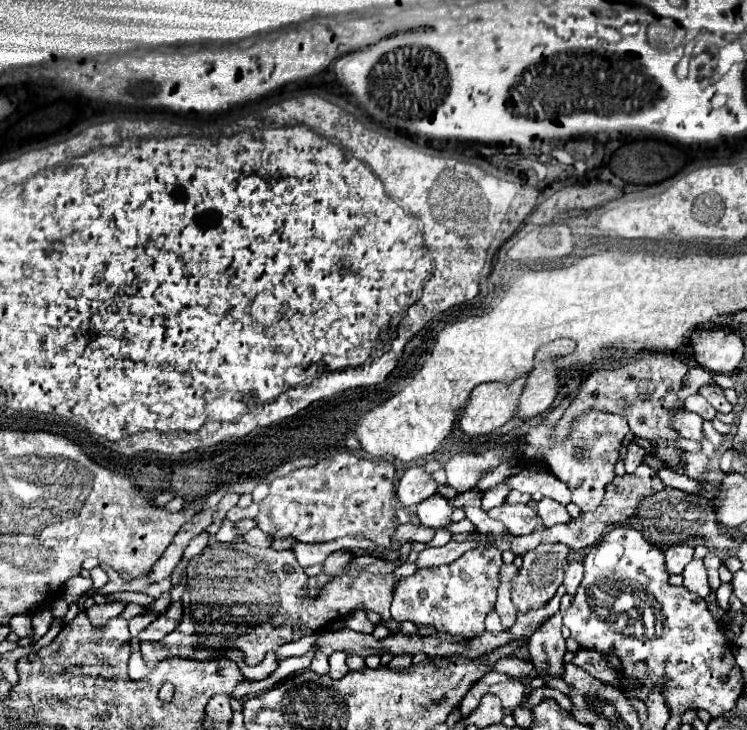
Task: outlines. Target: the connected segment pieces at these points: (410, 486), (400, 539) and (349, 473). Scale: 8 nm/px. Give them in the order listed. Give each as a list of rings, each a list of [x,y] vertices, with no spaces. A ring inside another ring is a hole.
[[[413,467],[405,471],[401,481],[397,483],[397,499],[407,507],[419,505],[427,497],[435,495],[435,491],[437,483],[431,479],[431,475],[425,473],[423,467]]]
[[[411,523],[399,525],[397,535],[393,539],[393,549],[399,549],[405,543],[429,543],[433,539],[435,531],[429,527],[415,527]]]
[[[337,453],[315,467],[297,469],[271,481],[271,493],[259,503],[257,527],[275,537],[293,537],[303,543],[323,543],[345,535],[363,535],[381,547],[391,547],[395,535],[393,507],[395,467],[389,461],[373,461],[355,453]]]

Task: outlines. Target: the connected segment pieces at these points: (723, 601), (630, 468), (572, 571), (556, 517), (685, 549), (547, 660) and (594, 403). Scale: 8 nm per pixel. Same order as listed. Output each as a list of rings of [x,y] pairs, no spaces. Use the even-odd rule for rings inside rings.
[[[722,583],[715,591],[715,595],[717,595],[717,605],[719,605],[723,611],[729,611],[729,598],[731,597],[731,594],[731,583]]]
[[[631,443],[629,449],[627,449],[627,459],[625,459],[625,469],[627,469],[627,473],[633,473],[633,471],[643,463],[645,455],[647,455],[645,447],[641,447],[641,445],[637,445],[637,443]]]
[[[579,561],[569,563],[565,569],[565,581],[563,581],[569,595],[575,595],[581,579],[583,579],[583,563],[579,563]]]
[[[543,499],[537,503],[537,515],[541,517],[545,527],[553,527],[557,523],[569,523],[569,513],[563,505],[553,499]]]
[[[683,543],[683,545],[675,545],[675,547],[669,547],[665,557],[667,557],[667,571],[671,575],[681,575],[685,565],[693,559],[693,547],[689,543]]]
[[[561,613],[549,617],[531,637],[529,637],[529,657],[539,675],[563,677],[565,661],[563,655],[567,651],[565,639],[561,635]]]
[[[649,353],[629,365],[619,365],[615,369],[599,369],[591,373],[591,377],[583,383],[583,387],[577,391],[575,399],[563,413],[563,417],[557,421],[553,439],[561,443],[561,439],[569,437],[569,427],[573,419],[579,419],[589,409],[601,409],[605,413],[621,413],[627,417],[632,433],[640,438],[650,441],[653,445],[664,445],[656,447],[656,456],[675,462],[675,447],[673,441],[677,438],[677,433],[669,427],[671,415],[667,407],[681,407],[677,403],[677,393],[681,389],[683,377],[689,371],[689,367],[675,355],[671,353]],[[643,429],[643,431],[639,431]],[[653,429],[653,431],[651,431]]]

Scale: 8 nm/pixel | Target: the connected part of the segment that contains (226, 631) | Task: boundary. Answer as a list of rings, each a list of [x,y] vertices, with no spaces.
[[[257,547],[257,563],[265,563],[265,567],[269,567],[269,571],[273,571],[273,579],[277,579],[277,607],[269,607],[269,611],[261,611],[261,615],[257,615],[257,619],[253,619],[253,615],[241,615],[241,619],[237,619],[237,603],[233,603],[233,607],[225,607],[225,603],[221,603],[221,607],[205,607],[205,603],[193,603],[193,595],[183,595],[181,603],[183,603],[183,619],[177,625],[175,631],[189,635],[189,643],[191,637],[213,637],[213,635],[223,635],[225,641],[229,641],[231,645],[239,647],[245,656],[245,662],[249,666],[259,664],[271,651],[277,651],[279,645],[283,643],[293,643],[299,641],[303,637],[303,623],[305,623],[305,635],[309,633],[317,633],[321,629],[325,629],[329,623],[345,619],[349,613],[357,611],[361,605],[365,605],[365,611],[375,611],[383,617],[383,621],[387,621],[390,614],[391,599],[393,599],[393,575],[369,575],[367,571],[361,571],[359,577],[347,577],[345,569],[349,567],[349,561],[353,559],[353,555],[349,551],[335,551],[327,557],[327,561],[323,563],[323,571],[325,573],[337,573],[337,579],[327,583],[321,591],[321,595],[317,599],[307,599],[303,597],[305,593],[305,585],[307,585],[307,575],[303,573],[301,565],[295,559],[295,553],[289,551],[275,551],[273,547],[261,549]]]

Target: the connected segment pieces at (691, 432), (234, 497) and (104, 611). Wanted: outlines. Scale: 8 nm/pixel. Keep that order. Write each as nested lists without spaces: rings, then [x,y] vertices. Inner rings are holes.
[[[677,409],[673,411],[673,427],[677,427],[677,433],[685,439],[703,439],[703,419],[697,413],[691,413],[687,409]]]
[[[227,493],[227,495],[223,495],[223,499],[219,501],[219,509],[215,513],[215,521],[221,521],[225,517],[225,513],[237,505],[237,501],[239,501],[239,493]]]
[[[103,603],[103,605],[93,605],[93,607],[87,611],[87,617],[89,617],[89,621],[91,621],[93,627],[103,627],[109,619],[119,617],[125,607],[127,607],[127,603]]]

